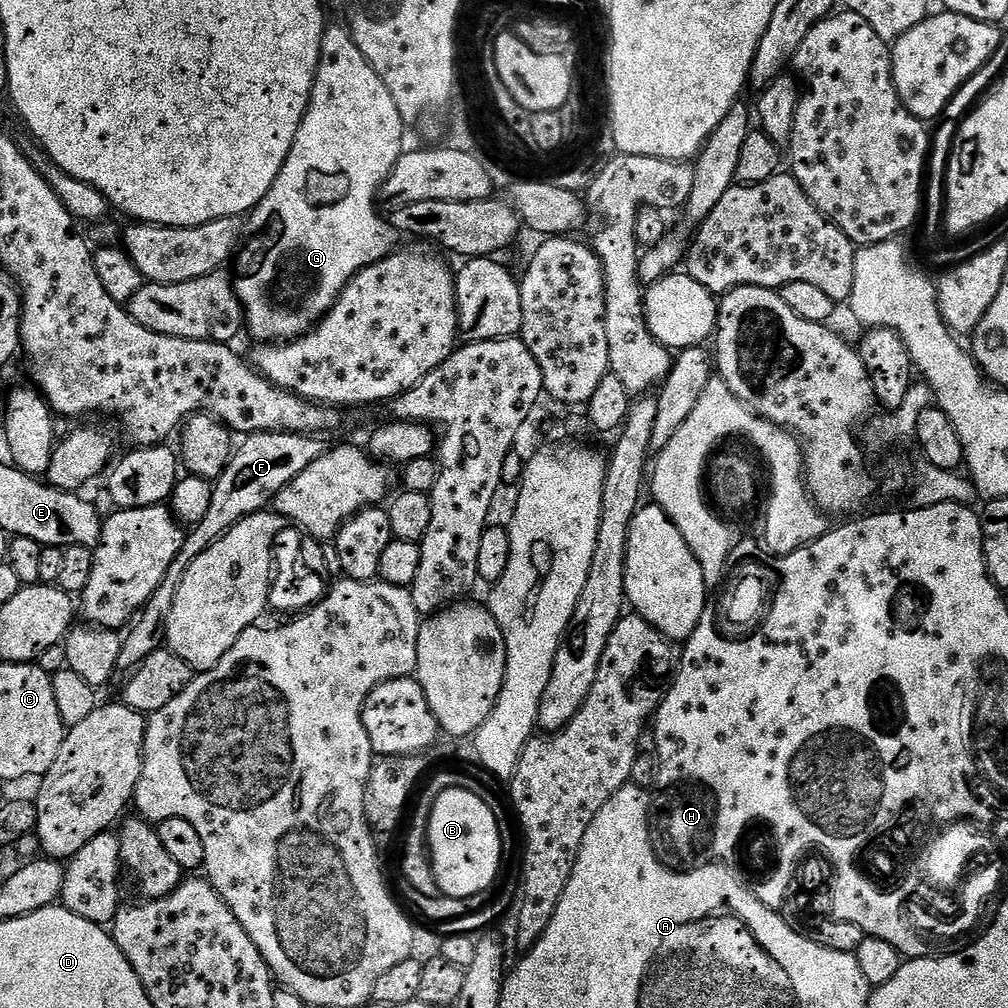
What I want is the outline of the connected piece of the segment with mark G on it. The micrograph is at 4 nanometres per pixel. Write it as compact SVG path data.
M340 26L340 28L325 27L322 50L320 51L320 68L316 72L316 81L312 87L312 101L308 103L304 121L294 138L294 146L287 158L284 159L284 165L278 178L274 178L274 186L270 186L266 198L262 198L262 202L258 202L258 206L253 208L247 217L249 220L248 224L246 220L246 235L239 245L238 255L234 260L236 272L240 275L234 280L236 298L240 301L240 307L244 313L246 332L249 332L256 342L299 340L301 336L305 336L320 323L321 318L335 306L336 299L340 297L345 286L362 269L370 267L371 264L377 264L382 258L397 251L398 233L385 217L384 220L380 217L381 209L378 207L378 197L382 178L390 174L390 170L398 162L401 151L405 147L404 131L406 131L404 119L402 114L398 114L398 106L394 106L394 98L390 98L390 90L386 90L386 82L382 82L382 78L378 78L378 74L372 69L370 62L366 62L362 50L358 50L358 46L354 42L352 33L344 26Z

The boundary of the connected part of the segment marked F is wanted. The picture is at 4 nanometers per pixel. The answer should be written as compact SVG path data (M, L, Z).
M253 432L241 440L244 441L241 444L239 442L231 454L231 460L225 465L221 475L214 480L210 510L203 515L200 522L187 529L182 550L178 550L178 558L170 562L166 578L158 586L158 590L154 590L152 597L135 617L134 623L127 629L129 632L128 636L126 632L123 637L122 654L118 654L118 669L121 673L131 672L146 658L150 658L150 654L165 647L170 610L174 610L174 594L178 594L178 586L190 562L194 562L198 554L202 554L210 545L218 542L222 534L226 534L238 522L242 522L242 518L265 511L287 484L294 482L294 478L298 478L298 474L302 474L302 470L306 470L310 462L317 460L326 451L323 439L289 432Z

